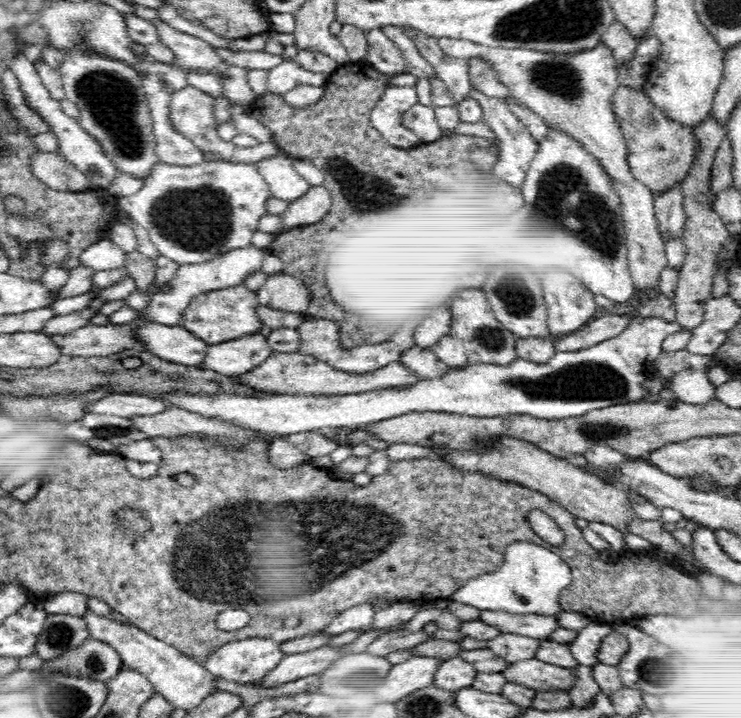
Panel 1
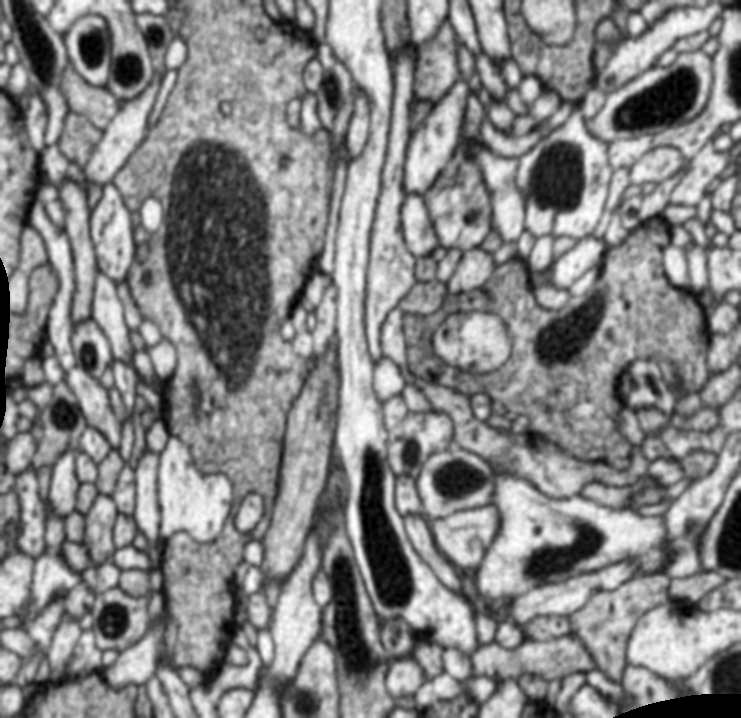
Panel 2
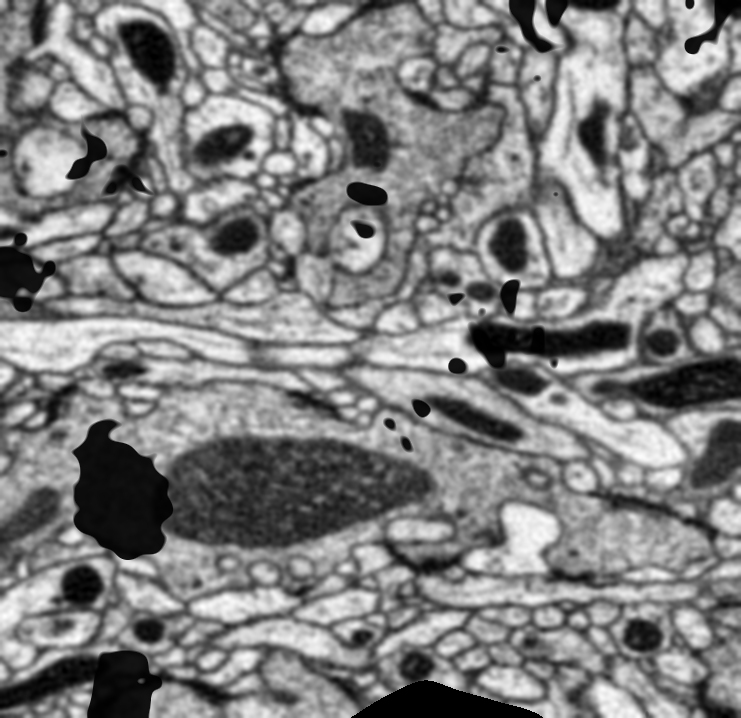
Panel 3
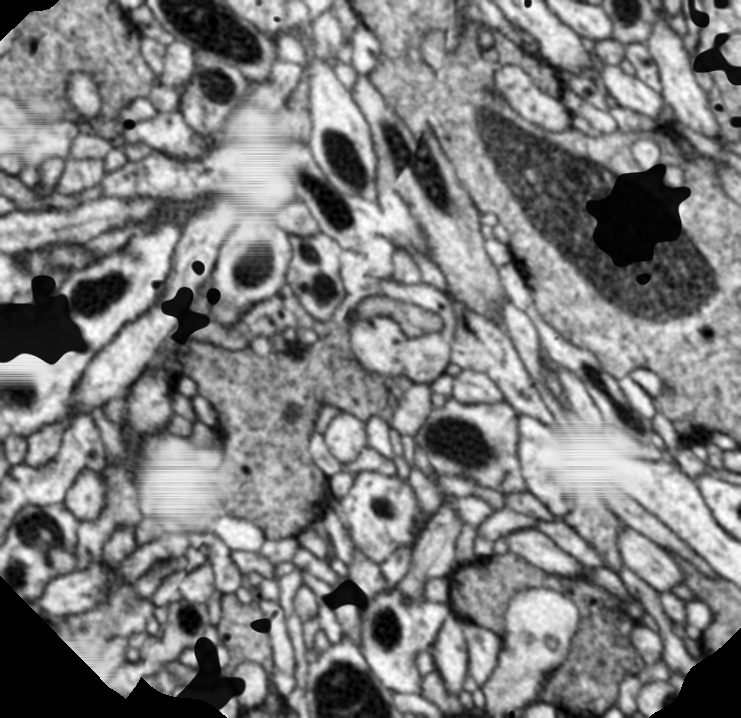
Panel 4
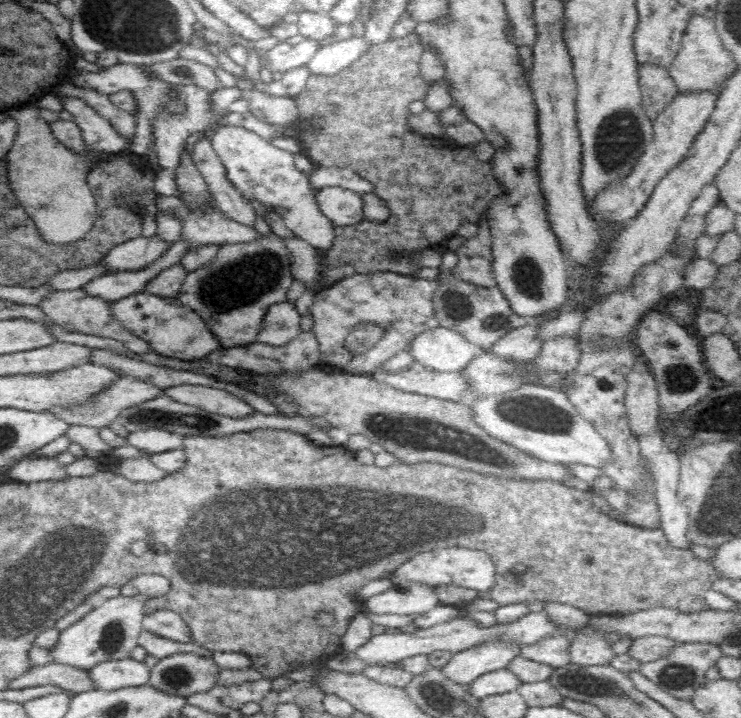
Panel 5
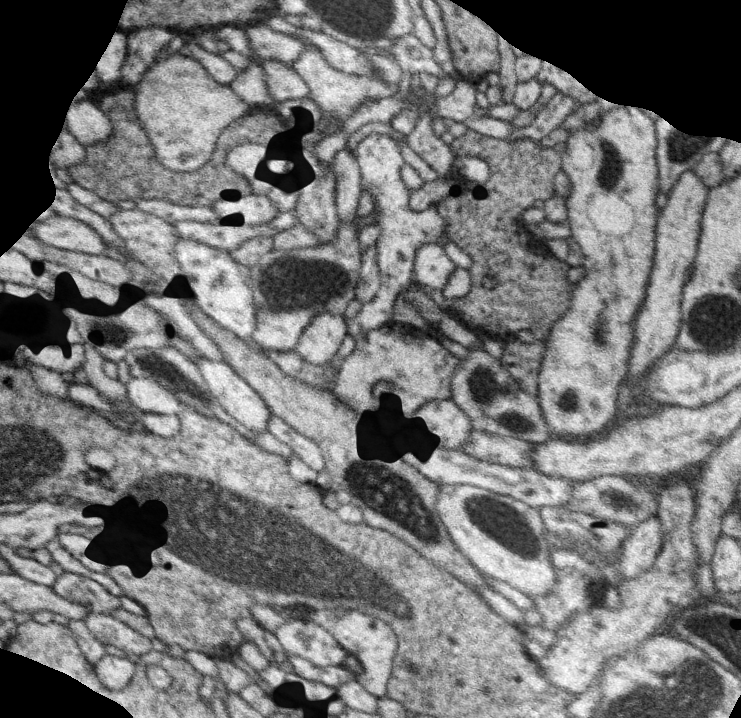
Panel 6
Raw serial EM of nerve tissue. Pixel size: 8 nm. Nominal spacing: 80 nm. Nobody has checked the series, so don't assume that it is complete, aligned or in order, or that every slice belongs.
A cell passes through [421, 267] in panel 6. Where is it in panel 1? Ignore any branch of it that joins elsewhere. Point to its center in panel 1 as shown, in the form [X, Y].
[286, 185]

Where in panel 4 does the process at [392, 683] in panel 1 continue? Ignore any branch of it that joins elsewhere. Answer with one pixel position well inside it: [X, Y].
[589, 21]

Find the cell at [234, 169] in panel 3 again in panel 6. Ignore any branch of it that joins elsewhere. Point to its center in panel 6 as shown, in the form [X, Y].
[405, 233]

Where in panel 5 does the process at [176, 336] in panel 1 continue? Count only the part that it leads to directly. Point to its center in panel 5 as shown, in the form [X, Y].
[172, 330]

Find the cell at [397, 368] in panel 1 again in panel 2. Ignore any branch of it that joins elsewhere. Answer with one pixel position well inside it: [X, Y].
[391, 273]

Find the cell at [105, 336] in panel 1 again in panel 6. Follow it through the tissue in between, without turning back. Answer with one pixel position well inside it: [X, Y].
[151, 240]

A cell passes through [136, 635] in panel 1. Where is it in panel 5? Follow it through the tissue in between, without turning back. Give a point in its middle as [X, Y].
[159, 647]

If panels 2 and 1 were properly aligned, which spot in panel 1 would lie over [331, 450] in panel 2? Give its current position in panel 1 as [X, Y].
[485, 425]

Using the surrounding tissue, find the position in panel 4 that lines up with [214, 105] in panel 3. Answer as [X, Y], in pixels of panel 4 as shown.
[381, 547]

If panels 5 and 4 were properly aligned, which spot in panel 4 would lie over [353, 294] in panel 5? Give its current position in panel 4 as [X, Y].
[396, 357]

